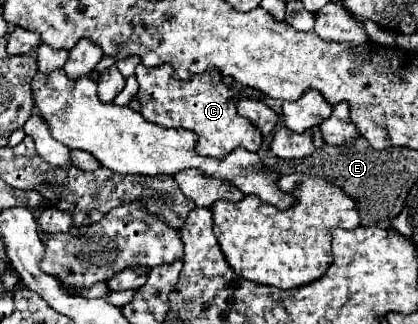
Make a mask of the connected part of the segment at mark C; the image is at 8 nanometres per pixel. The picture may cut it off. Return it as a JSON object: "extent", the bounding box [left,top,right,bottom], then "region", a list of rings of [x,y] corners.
{"extent":[135,65,263,159],"region":[[[137,65],[135,77],[139,81],[137,99],[141,101],[141,115],[161,127],[181,127],[197,133],[197,153],[225,159],[233,149],[245,147],[247,151],[259,151],[263,135],[249,119],[237,115],[237,95],[221,81],[217,69],[207,69],[201,75],[195,75],[189,81],[179,81],[173,77],[169,65],[145,67]]]}

